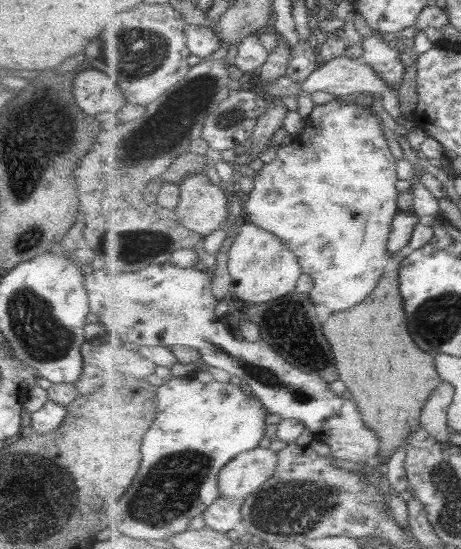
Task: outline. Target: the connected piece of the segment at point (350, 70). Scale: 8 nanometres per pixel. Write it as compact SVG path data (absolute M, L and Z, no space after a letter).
M346 55L344 57L329 60L328 63L318 68L315 72L312 72L311 77L308 78L308 80L304 80L304 82L294 82L292 78L288 78L286 75L282 76L282 78L278 78L278 80L272 82L272 84L263 84L263 91L270 99L280 98L282 96L294 97L294 99L297 99L302 93L310 93L311 95L313 92L318 91L328 92L338 98L343 95L358 94L362 92L380 94L380 102L383 105L384 110L386 110L399 125L408 129L408 132L415 128L412 118L410 120L404 120L404 118L402 118L398 91L396 91L396 89L390 89L388 83L386 83L382 77L378 76L378 73L361 59L347 58Z

